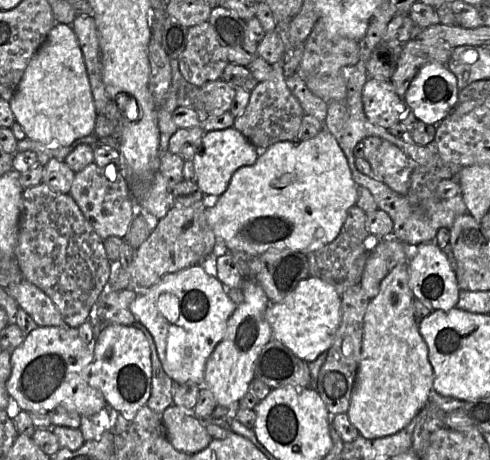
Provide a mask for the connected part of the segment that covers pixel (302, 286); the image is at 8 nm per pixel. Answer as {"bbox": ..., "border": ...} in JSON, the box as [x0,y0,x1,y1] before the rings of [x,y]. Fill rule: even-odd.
{"bbox":[265,277,341,363],"border":[[[308,277],[300,281],[291,295],[282,302],[270,302],[265,315],[272,328],[273,339],[282,343],[304,362],[310,363],[322,353],[327,352],[333,343],[341,322],[341,295],[330,283],[320,278]]]}

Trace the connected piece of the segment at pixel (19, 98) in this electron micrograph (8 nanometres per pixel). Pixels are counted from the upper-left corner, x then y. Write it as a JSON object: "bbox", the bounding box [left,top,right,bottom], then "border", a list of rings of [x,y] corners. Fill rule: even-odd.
{"bbox":[9,24,98,147],"border":[[[55,24],[44,43],[30,60],[15,94],[9,102],[16,123],[21,125],[27,138],[38,141],[47,147],[69,146],[75,140],[94,133],[98,113],[83,53],[71,25]]]}

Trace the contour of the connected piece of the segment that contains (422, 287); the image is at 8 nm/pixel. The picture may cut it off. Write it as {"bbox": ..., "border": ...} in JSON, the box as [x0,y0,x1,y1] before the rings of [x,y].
{"bbox":[407,242,461,310],"border":[[[436,242],[417,245],[407,266],[408,285],[414,299],[420,300],[432,310],[449,310],[456,307],[461,289],[451,262]]]}

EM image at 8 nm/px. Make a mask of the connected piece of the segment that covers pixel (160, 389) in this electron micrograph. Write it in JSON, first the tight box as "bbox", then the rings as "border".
{"bbox":[134,321,173,414],"border":[[[138,321],[134,322],[134,326],[144,332],[151,348],[152,389],[146,406],[155,413],[162,414],[167,407],[173,405],[173,380],[163,370],[151,333]]]}

